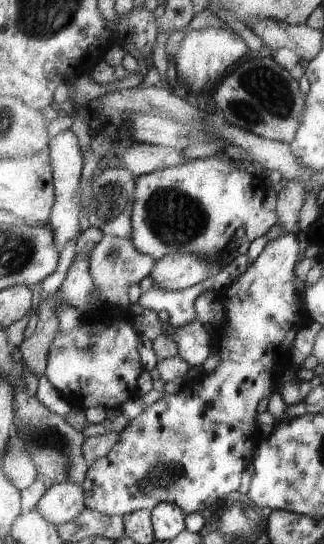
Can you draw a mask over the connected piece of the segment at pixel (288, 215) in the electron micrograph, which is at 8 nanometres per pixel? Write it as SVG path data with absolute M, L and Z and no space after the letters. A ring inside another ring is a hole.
M292 180L277 196L277 224L284 228L286 234L298 235L304 228L300 225L300 214L305 206L307 191L305 183Z

